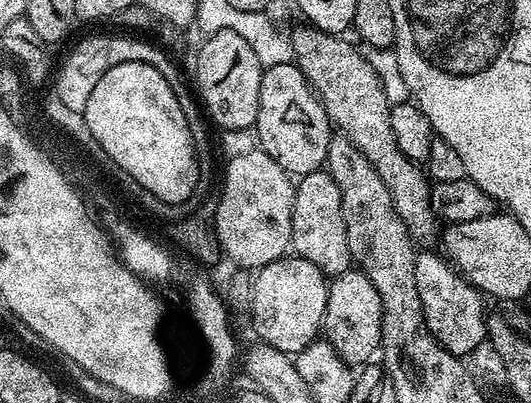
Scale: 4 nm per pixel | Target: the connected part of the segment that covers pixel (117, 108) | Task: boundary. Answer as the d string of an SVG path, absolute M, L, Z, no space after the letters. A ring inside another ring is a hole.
M117 62L115 68L103 72L99 84L95 84L91 91L83 113L91 136L98 141L103 152L147 192L161 202L172 204L182 204L194 197L197 158L191 140L191 128L187 124L187 116L183 116L183 108L179 108L179 100L175 100L171 84L167 84L159 68L146 62Z

